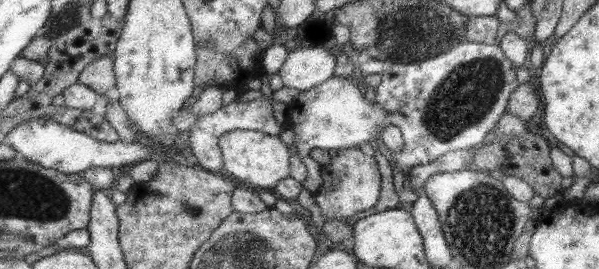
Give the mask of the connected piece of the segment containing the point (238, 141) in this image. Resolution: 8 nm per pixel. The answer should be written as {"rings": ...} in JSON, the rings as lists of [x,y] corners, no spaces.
{"rings":[[[231,130],[220,135],[219,151],[223,160],[223,172],[233,179],[251,184],[256,191],[274,189],[281,181],[291,177],[291,148],[279,136],[270,136],[256,130]]]}

